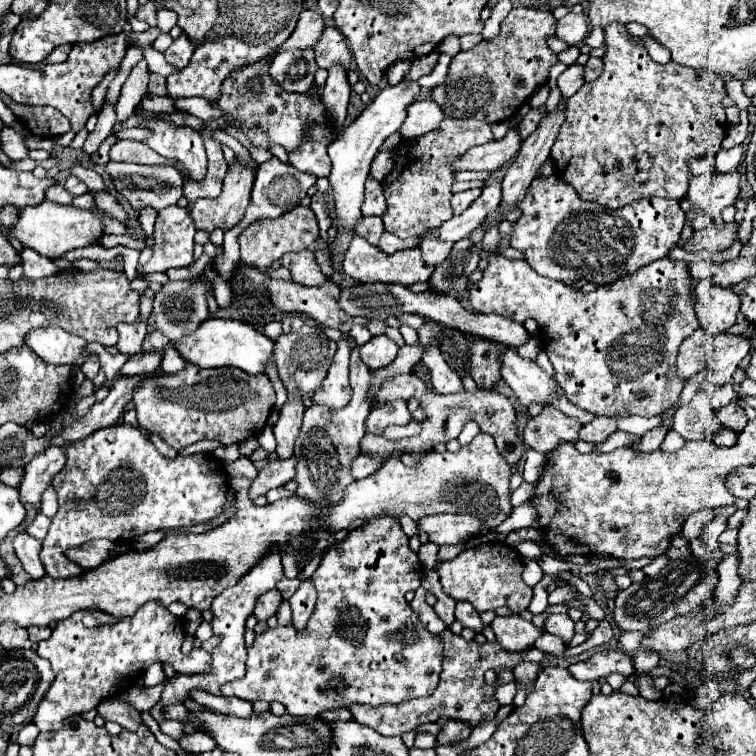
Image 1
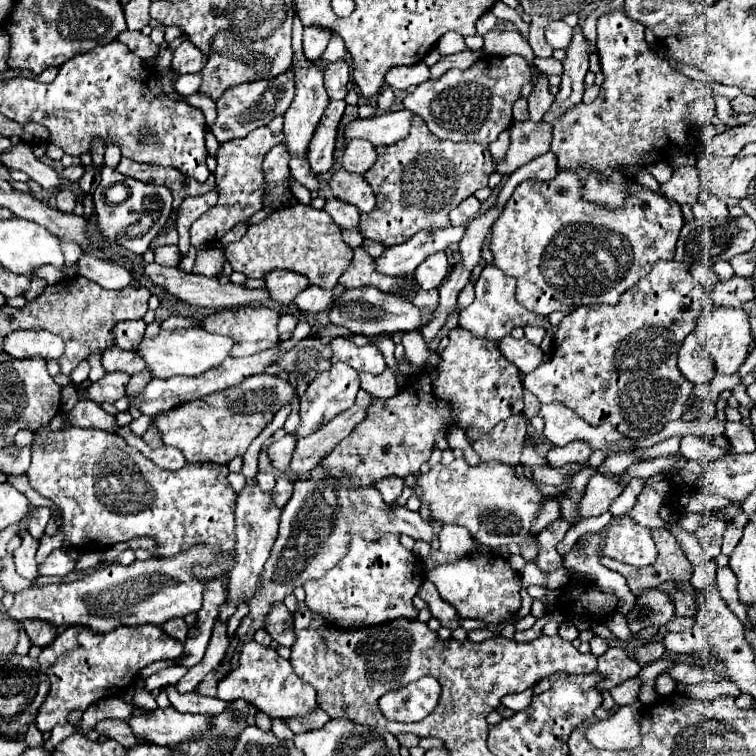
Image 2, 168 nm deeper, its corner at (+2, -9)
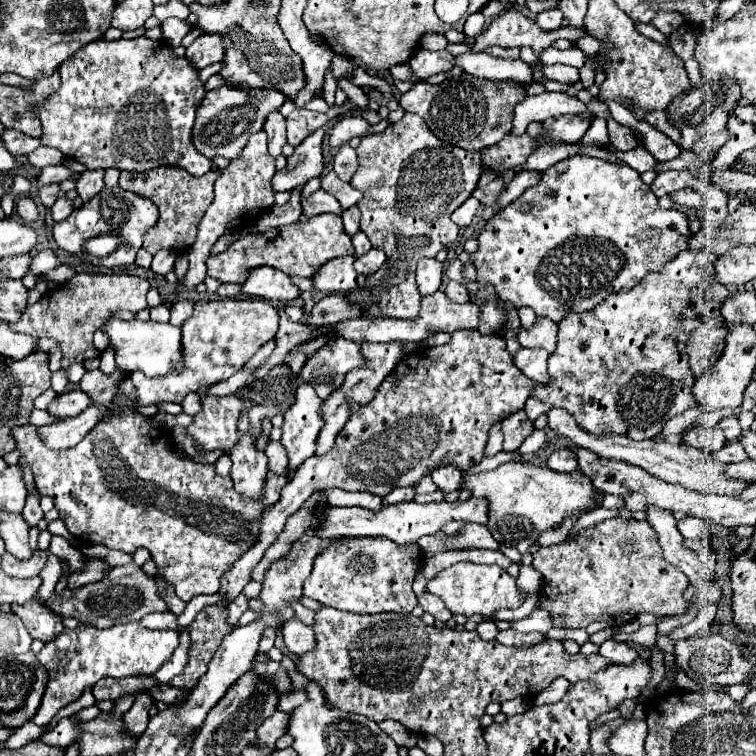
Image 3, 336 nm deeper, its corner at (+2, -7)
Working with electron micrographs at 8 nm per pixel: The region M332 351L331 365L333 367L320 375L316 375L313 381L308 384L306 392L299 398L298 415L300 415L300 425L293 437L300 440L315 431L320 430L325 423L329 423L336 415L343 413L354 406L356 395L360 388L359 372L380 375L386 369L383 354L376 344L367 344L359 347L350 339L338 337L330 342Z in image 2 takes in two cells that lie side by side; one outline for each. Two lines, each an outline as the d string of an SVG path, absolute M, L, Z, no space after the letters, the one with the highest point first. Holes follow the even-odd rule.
M338 337L330 342L332 351L331 365L338 362L347 363L349 367L359 372L380 375L386 369L383 354L376 344L367 344L359 347L350 339Z
M338 362L329 371L316 375L313 381L308 384L306 392L299 398L298 415L300 425L293 437L300 440L315 431L320 430L325 423L329 423L336 415L343 413L354 406L356 395L360 388L359 371L349 367L347 363Z

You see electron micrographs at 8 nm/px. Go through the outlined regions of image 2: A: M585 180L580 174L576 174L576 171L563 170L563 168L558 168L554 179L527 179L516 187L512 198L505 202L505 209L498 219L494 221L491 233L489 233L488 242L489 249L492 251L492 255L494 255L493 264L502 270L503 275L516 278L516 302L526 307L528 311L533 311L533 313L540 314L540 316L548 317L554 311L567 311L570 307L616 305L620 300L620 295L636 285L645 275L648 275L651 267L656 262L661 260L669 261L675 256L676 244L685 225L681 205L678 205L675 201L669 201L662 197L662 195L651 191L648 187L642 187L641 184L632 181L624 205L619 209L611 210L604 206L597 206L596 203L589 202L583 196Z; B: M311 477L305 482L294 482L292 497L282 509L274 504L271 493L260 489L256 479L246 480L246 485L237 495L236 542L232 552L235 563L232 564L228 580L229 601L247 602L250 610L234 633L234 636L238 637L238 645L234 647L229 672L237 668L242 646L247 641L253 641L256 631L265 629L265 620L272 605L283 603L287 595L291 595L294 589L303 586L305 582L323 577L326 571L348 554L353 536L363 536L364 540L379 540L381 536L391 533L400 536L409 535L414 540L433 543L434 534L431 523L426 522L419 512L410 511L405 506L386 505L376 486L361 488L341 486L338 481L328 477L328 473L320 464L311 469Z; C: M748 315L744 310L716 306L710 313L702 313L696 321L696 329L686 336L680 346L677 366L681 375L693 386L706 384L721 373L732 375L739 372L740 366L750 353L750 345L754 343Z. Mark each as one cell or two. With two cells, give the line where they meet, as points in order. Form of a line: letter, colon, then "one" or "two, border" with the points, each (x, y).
A: one
B: two, border (281, 509), (277, 535), (263, 565), (258, 585), (247, 602)
C: two, border (694, 331), (693, 334), (699, 344), (710, 355), (714, 363), (715, 373)

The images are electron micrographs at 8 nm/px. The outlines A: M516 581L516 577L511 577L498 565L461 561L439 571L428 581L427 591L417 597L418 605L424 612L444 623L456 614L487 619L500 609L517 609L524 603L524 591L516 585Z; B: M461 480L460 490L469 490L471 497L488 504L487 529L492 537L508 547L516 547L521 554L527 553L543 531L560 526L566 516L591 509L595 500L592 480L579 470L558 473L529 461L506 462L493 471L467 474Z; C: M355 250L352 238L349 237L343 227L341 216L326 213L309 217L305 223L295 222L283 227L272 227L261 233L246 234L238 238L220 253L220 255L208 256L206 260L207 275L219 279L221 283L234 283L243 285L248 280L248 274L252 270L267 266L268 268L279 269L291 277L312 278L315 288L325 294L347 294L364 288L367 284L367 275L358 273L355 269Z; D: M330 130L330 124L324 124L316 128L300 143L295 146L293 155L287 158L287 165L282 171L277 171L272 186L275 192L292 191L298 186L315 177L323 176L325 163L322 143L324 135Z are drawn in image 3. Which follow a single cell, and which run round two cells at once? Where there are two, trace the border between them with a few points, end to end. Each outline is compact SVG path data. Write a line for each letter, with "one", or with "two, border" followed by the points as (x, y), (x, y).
A: two, border (427, 591), (435, 594), (453, 614)
B: one
C: two, border (354, 255), (344, 254), (336, 256), (310, 277)
D: one

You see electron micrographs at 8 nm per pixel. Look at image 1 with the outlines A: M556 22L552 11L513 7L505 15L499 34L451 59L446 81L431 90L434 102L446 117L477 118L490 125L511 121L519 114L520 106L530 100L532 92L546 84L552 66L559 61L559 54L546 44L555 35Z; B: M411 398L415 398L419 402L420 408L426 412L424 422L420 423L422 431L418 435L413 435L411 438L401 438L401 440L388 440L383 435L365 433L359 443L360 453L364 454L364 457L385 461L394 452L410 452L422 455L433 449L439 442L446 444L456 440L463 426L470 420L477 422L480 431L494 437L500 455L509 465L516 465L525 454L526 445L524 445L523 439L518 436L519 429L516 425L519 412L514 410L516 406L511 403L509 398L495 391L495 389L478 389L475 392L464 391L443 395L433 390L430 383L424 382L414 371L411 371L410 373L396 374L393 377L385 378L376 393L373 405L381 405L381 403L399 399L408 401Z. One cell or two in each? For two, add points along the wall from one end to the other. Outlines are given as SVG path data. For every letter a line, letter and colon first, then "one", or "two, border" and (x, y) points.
A: one
B: one

